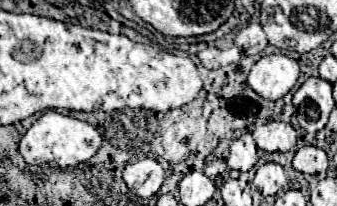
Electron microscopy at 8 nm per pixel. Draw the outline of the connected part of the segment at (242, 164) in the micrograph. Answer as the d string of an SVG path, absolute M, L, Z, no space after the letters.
M243 134L241 138L237 138L231 144L231 152L227 156L227 166L231 170L239 170L239 172L247 172L255 166L257 162L257 148L255 148L255 140L251 134Z

